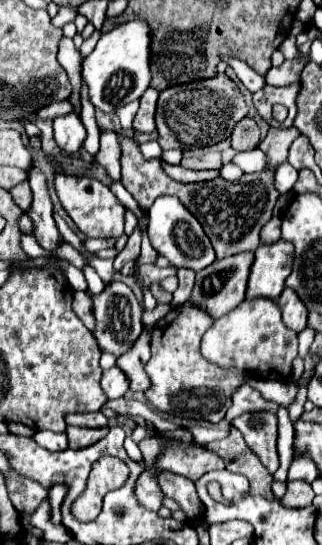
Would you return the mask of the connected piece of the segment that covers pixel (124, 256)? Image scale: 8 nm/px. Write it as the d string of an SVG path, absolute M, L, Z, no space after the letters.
M136 227L136 231L128 237L126 247L116 255L114 267L120 271L128 261L134 261L138 257L140 257L140 227Z

